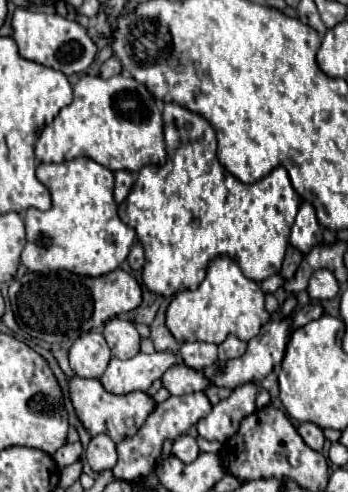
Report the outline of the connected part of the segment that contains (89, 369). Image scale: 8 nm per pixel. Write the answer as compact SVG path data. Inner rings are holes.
M90 331L74 341L70 347L70 367L78 377L100 379L106 371L112 355L106 339L98 331Z

